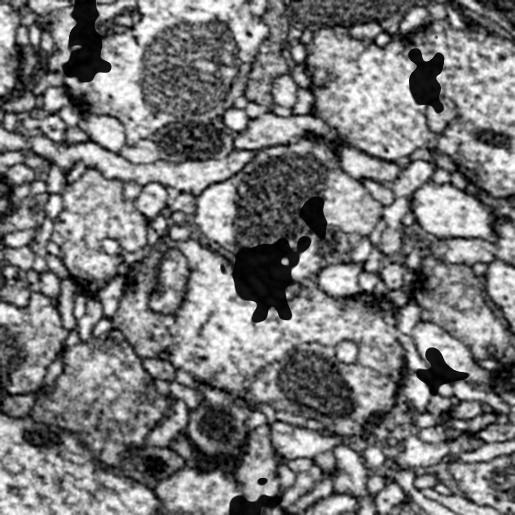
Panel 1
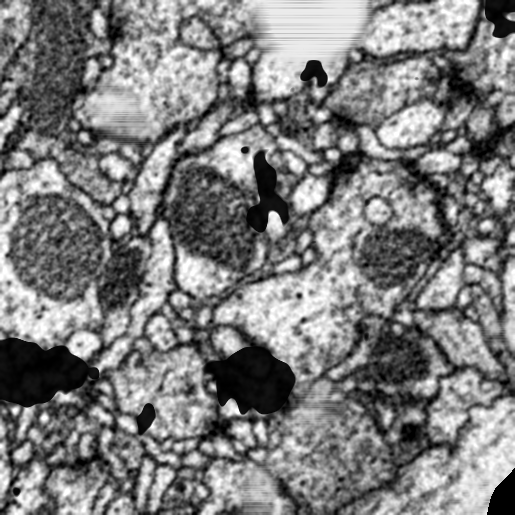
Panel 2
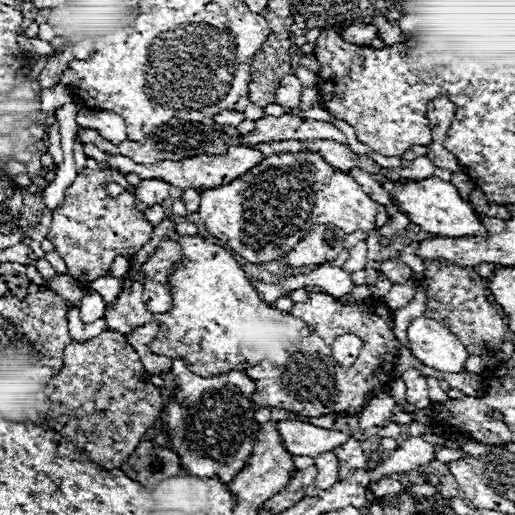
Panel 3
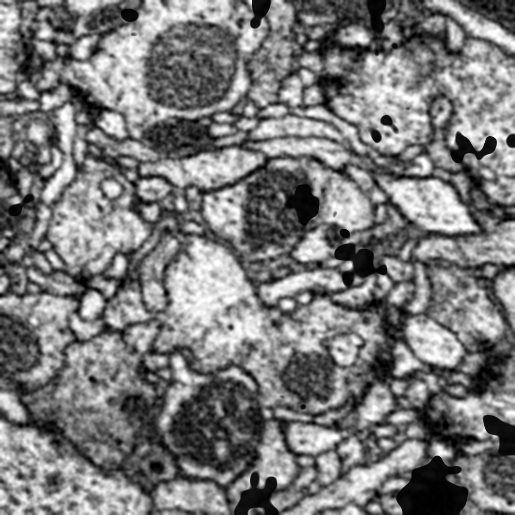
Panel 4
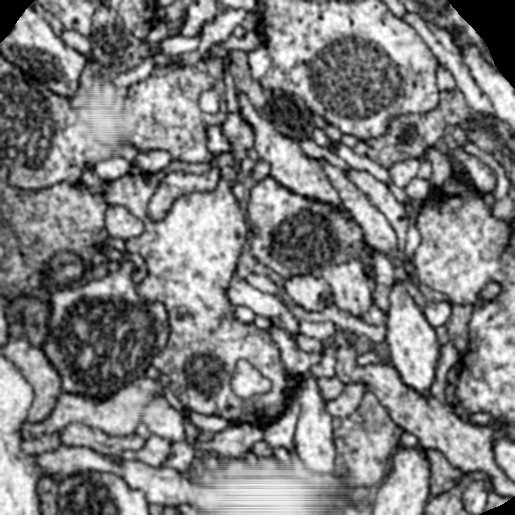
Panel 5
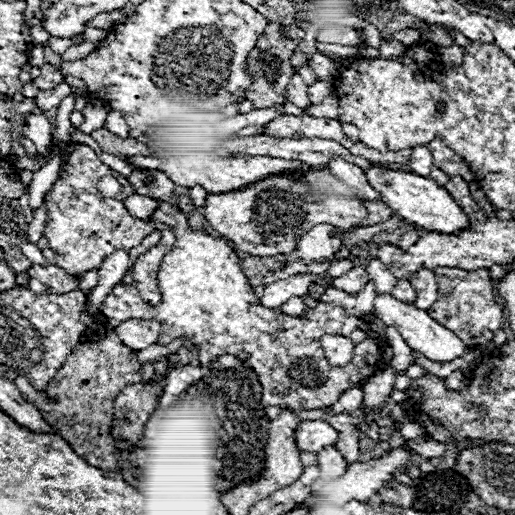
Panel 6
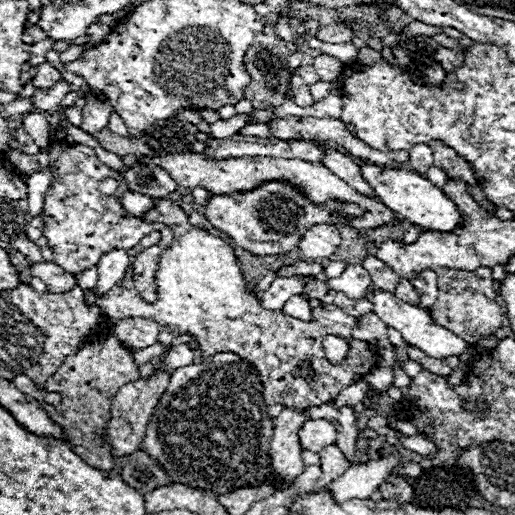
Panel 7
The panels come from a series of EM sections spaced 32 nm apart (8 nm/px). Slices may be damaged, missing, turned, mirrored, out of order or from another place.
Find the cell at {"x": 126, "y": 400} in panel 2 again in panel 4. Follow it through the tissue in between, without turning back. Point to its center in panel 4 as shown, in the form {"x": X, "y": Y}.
{"x": 87, "y": 230}

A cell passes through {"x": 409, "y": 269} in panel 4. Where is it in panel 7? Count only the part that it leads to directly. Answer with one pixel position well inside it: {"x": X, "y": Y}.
{"x": 484, "y": 241}

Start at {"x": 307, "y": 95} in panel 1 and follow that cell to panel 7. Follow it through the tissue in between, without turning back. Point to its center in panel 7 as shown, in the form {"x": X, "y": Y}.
{"x": 321, "y": 90}

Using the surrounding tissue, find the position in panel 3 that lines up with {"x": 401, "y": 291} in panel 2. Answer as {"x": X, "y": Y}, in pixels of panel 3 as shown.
{"x": 282, "y": 403}

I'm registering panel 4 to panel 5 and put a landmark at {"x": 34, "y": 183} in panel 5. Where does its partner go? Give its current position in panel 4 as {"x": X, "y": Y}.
{"x": 51, "y": 371}

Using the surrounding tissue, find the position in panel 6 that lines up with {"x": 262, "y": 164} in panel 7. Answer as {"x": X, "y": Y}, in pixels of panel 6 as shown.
{"x": 262, "y": 164}

